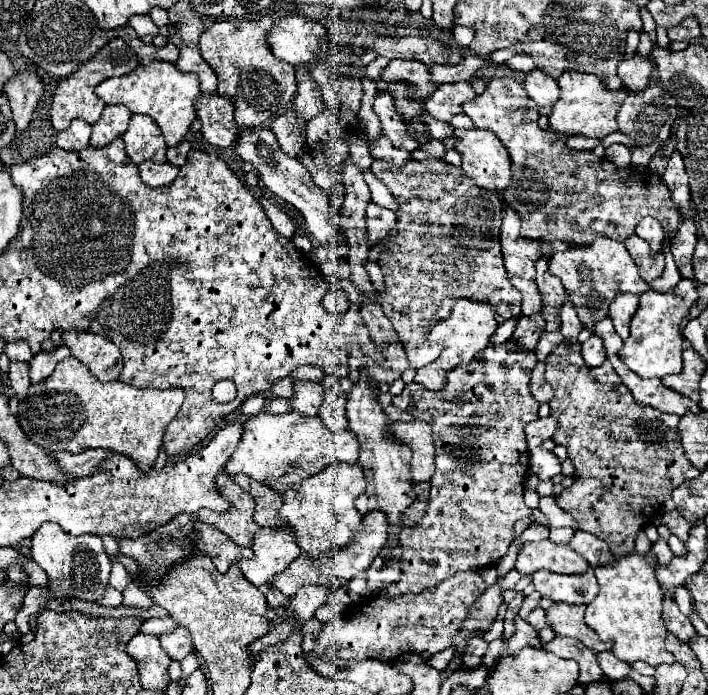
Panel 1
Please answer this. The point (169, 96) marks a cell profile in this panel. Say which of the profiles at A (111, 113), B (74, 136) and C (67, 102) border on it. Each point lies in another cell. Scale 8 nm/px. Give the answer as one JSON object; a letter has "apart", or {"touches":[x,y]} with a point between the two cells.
{"A":{"touches":[121,104]},"B":"apart","C":{"touches":[106,79]}}

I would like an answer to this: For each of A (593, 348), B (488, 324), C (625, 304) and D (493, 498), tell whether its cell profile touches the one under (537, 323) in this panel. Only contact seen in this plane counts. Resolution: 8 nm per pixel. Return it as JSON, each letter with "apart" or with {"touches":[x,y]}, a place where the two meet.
{"A":"apart","B":"apart","C":"apart","D":{"touches":[520,346]}}

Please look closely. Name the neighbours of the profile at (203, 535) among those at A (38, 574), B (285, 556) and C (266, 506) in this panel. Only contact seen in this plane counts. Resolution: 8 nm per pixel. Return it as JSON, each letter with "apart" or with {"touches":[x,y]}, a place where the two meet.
{"A":"apart","B":{"touches":[248,559]},"C":"apart"}

